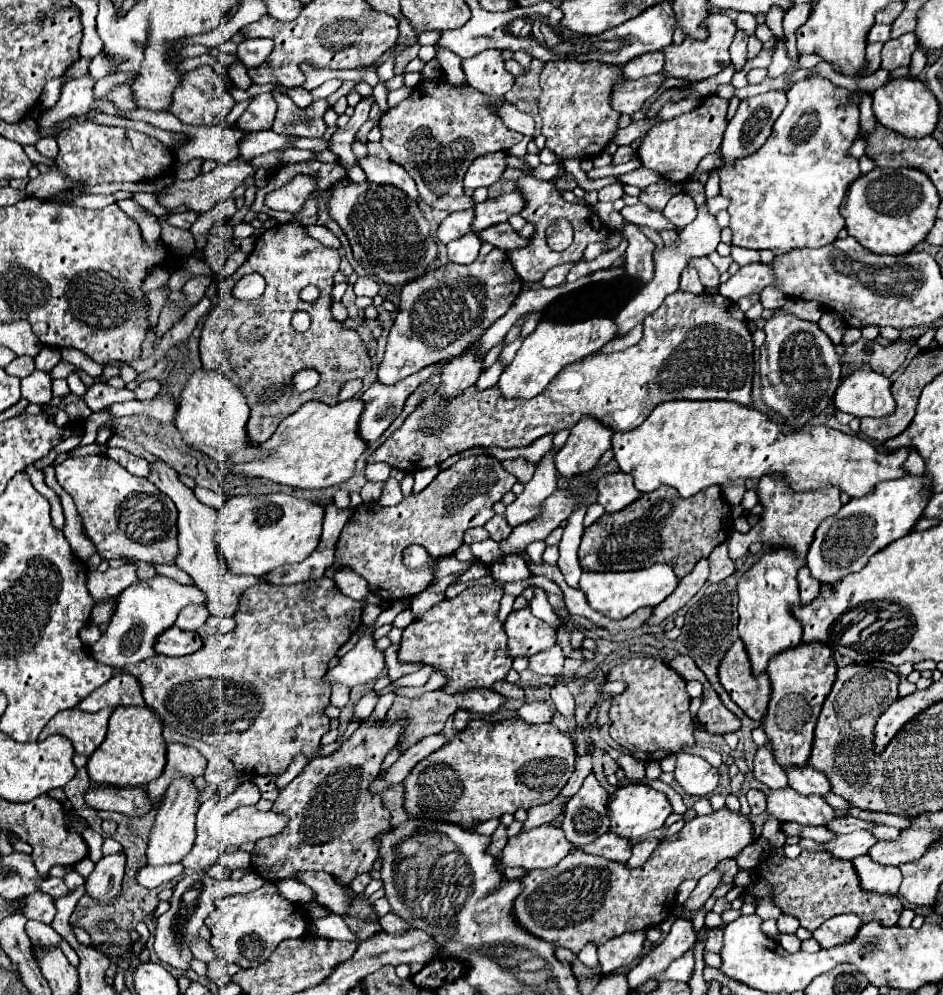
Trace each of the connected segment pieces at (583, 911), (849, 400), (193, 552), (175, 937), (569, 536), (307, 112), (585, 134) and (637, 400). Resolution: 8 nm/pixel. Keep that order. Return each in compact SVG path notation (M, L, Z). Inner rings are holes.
M725 807L687 821L679 833L665 837L647 863L637 869L627 869L623 863L595 857L573 847L555 869L533 869L521 877L523 891L513 901L513 917L527 933L555 947L565 947L573 953L579 953L587 943L601 947L613 937L643 931L665 921L671 915L671 905L675 905L677 887L685 879L699 881L699 877L715 869L719 861L737 855L753 841L749 819Z
M857 369L843 379L835 393L835 407L855 417L887 417L895 413L895 399L889 391L889 379L885 375L867 369Z
M153 461L149 463L149 481L163 491L179 509L179 557L175 561L175 565L179 569L183 569L185 573L189 573L195 581L195 585L203 591L203 595L207 597L207 609L211 615L223 619L223 617L233 617L237 603L239 603L239 595L249 589L251 585L257 585L261 579L259 577L251 577L251 575L233 575L229 573L217 545L215 545L215 517L217 511L209 505L203 505L201 501L197 501L197 497L193 495L191 489L187 489L181 481L175 469L171 469L167 463L163 461Z
M197 871L197 873L189 873L185 875L173 889L173 897L171 897L171 909L167 913L163 913L157 919L157 933L155 933L155 953L159 955L159 959L171 967L177 969L189 969L189 961L193 959L191 951L189 951L189 943L193 937L197 937L199 927L203 925L203 921L207 919L207 915L215 909L215 903L227 895L237 895L237 893L249 893L255 891L263 885L265 881L255 875L249 873L243 879L235 881L235 879L225 879L225 881L217 881L211 879L205 871Z
M577 503L575 513L571 513L571 517L567 519L567 527L563 533L563 539L559 543L559 561L557 567L561 569L565 583L573 589L579 587L579 577L581 577L581 567L579 567L579 559L577 559L577 547L581 541L581 533L583 533L583 517L585 517L587 507L583 503Z
M279 91L273 93L277 99L277 117L273 123L273 131L281 135L297 135L297 137L321 137L327 129L323 123L323 105L325 99L317 99L311 107L299 109L287 95Z
M571 59L547 61L541 71L541 95L539 95L539 115L543 119L541 133L547 139L547 149L551 149L561 159L599 155L607 147L607 143L611 143L617 131L619 113L611 109L609 95L619 77L621 77L621 67L615 67L615 65L599 65L597 61L577 63Z
M671 293L663 305L653 311L645 321L643 321L643 337L637 345L617 351L617 353L601 353L593 357L585 357L577 361L575 365L569 365L539 393L539 397L527 399L527 401L511 401L501 397L499 387L491 389L473 389L467 387L461 395L453 399L445 399L439 393L429 395L417 409L405 419L405 423L381 445L377 447L369 457L367 463L389 463L395 469L401 469L405 473L415 473L417 467L433 467L443 463L447 457L455 453L463 453L471 447L501 447L501 449L511 449L511 447L527 447L535 439L543 435L555 435L561 429L571 429L583 415L593 415L597 421L601 421L605 427L611 431L629 431L635 429L641 421L651 415L651 411L665 401L675 401L675 399L727 399L735 401L741 405L751 405L751 387L753 387L753 337L751 331L747 329L747 319L743 311L737 307L737 303L727 301L727 297L719 293L701 293L701 295L691 295L691 293ZM627 407L639 409L639 415L635 421L631 415L625 417L613 417L617 411L625 411Z

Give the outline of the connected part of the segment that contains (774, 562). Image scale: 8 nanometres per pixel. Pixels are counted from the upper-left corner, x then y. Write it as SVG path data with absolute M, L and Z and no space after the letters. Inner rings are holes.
M781 547L767 551L755 565L751 565L737 583L739 593L739 637L745 643L753 673L759 675L767 669L773 655L801 643L803 627L793 617L793 607L801 603L797 571L805 565L793 549Z

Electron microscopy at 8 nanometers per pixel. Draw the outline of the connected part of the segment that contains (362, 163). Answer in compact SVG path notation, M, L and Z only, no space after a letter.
M373 155L357 159L357 165L363 169L367 181L395 185L395 187L403 189L411 199L417 201L419 195L417 195L415 181L409 177L409 173L405 169L401 169L401 165L397 165L393 161L383 161L383 159L373 157Z

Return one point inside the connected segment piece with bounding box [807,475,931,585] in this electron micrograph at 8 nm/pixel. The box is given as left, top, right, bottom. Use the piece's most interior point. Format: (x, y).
(843, 543)

